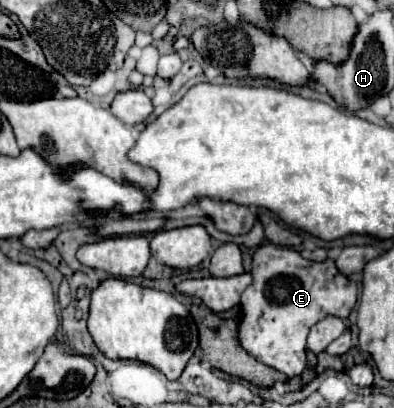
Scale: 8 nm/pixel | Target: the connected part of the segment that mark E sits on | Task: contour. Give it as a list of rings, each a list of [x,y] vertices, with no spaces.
[[[271,243],[255,251],[251,275],[253,283],[241,295],[241,347],[261,363],[283,371],[287,377],[301,375],[307,363],[305,339],[309,327],[327,315],[347,319],[357,301],[357,285],[341,275],[333,259],[321,263],[307,261],[295,249]]]

